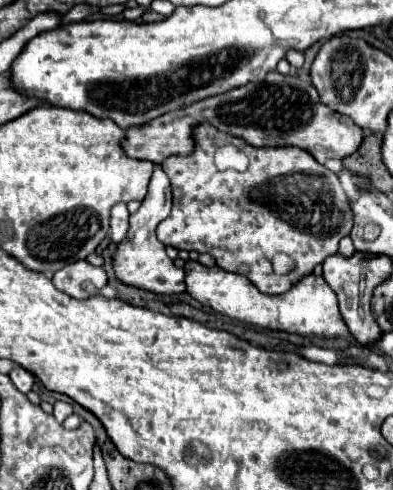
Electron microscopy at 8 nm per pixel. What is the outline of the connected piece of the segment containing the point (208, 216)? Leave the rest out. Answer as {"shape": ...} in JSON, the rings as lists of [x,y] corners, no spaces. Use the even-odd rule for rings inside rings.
{"shape":[[[207,122],[195,130],[193,138],[195,138],[193,154],[169,156],[167,160],[161,162],[173,188],[171,214],[157,226],[157,238],[165,246],[173,246],[187,252],[191,250],[209,252],[217,260],[217,266],[221,266],[227,272],[247,276],[261,292],[283,294],[289,288],[293,288],[301,278],[309,276],[313,268],[321,264],[329,254],[335,254],[339,240],[351,232],[353,214],[349,210],[349,200],[337,180],[337,174],[321,166],[305,150],[293,146],[255,148],[241,142],[241,138],[229,138],[229,134],[213,130],[213,126],[209,126]],[[221,140],[233,140],[233,144],[247,154],[249,168],[245,172],[217,170],[213,154],[219,148]],[[275,254],[289,254],[295,260],[295,268],[283,276],[275,274],[271,266]]]}

